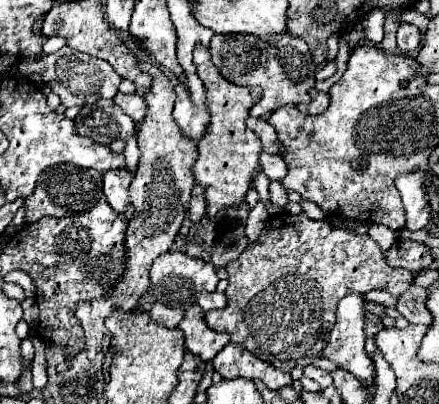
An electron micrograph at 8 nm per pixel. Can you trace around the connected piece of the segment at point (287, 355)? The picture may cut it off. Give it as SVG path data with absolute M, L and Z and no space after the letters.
M281 211L281 213L273 215L273 217L269 217L267 223L265 223L265 227L263 227L263 231L261 231L261 235L259 235L259 239L257 239L257 241L249 241L249 245L245 247L245 251L241 253L241 257L237 257L237 261L231 261L231 265L225 267L225 269L227 269L227 275L229 275L229 277L227 277L229 285L227 285L227 289L225 289L227 307L223 307L223 309L219 309L219 311L213 309L213 311L205 313L207 325L209 325L213 331L225 331L225 333L229 333L229 335L231 335L231 341L243 345L243 347L249 349L255 357L259 357L259 359L263 359L263 361L269 361L273 367L277 367L277 369L281 369L281 371L285 371L285 373L291 373L293 367L307 367L307 365L311 365L313 359L321 357L321 349L325 349L329 331L333 329L333 323L335 323L335 309L337 309L337 303L339 303L345 295L349 295L349 293L367 293L367 291L371 291L371 289L385 289L385 291L389 291L391 295L397 297L397 295L401 295L401 293L411 285L411 281L413 281L413 273L405 271L405 269L393 269L393 267L387 265L381 247L379 247L367 233L365 233L365 235L359 235L359 233L349 231L349 229L333 227L333 225L327 223L327 221L309 219L305 213L291 215L291 213L287 213L287 211Z

